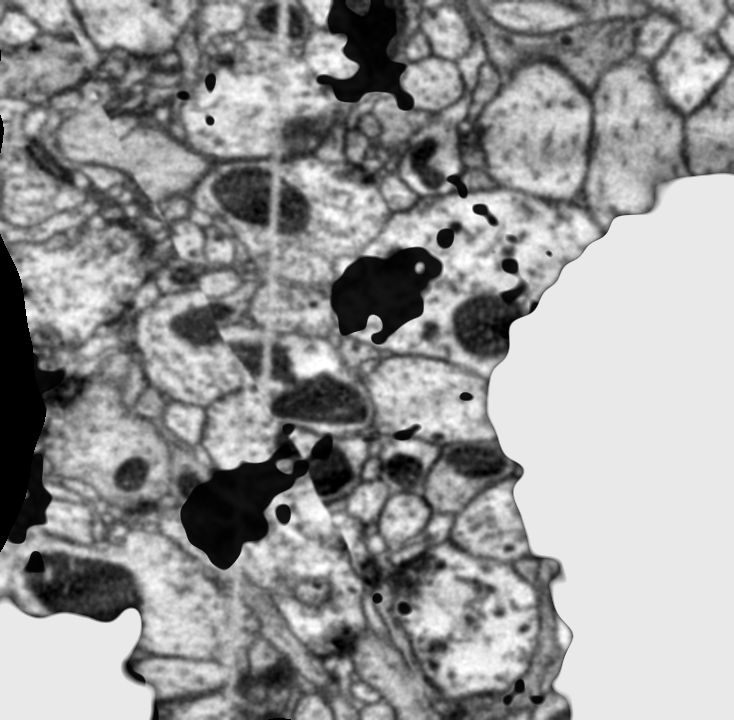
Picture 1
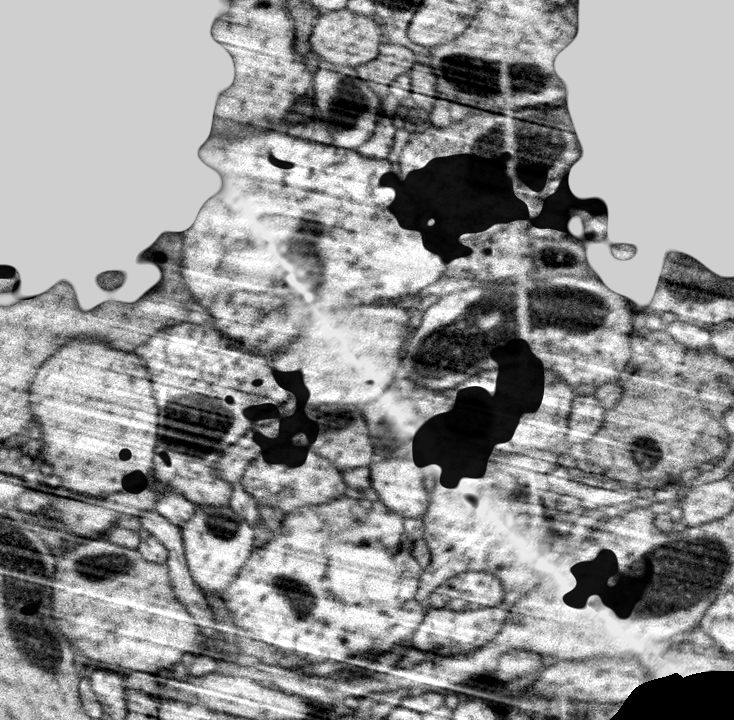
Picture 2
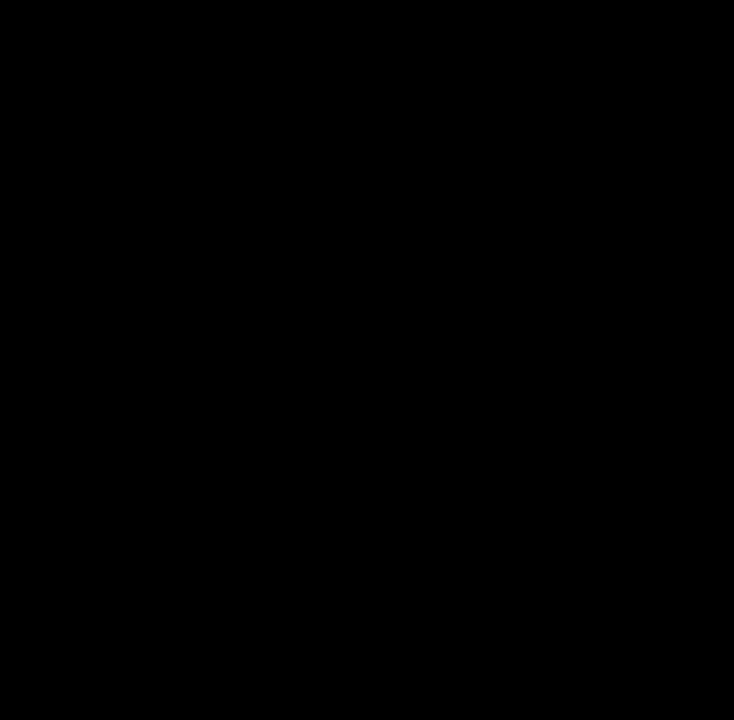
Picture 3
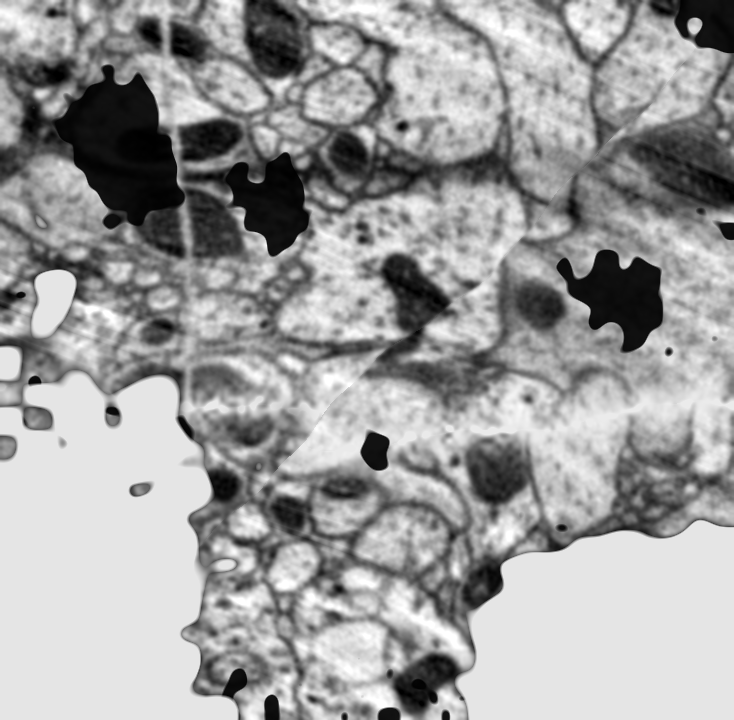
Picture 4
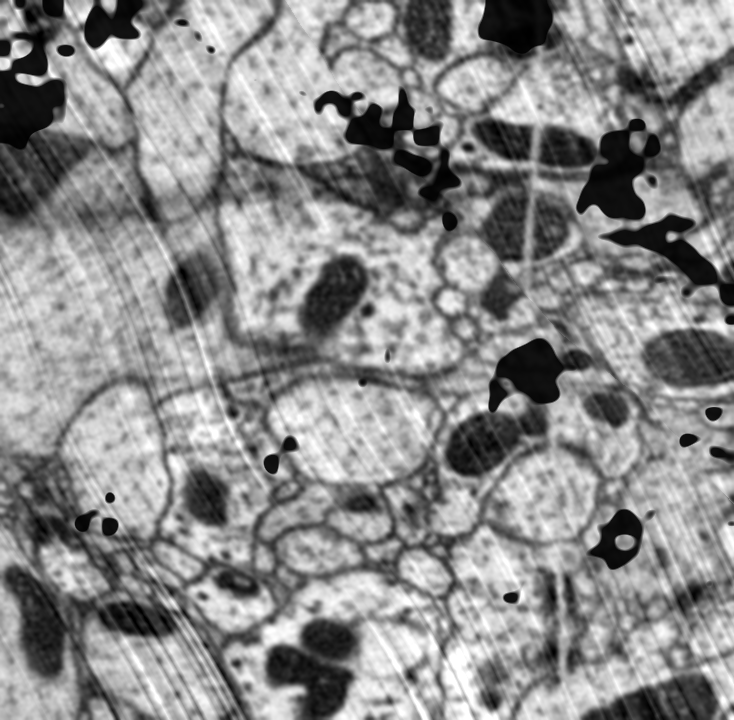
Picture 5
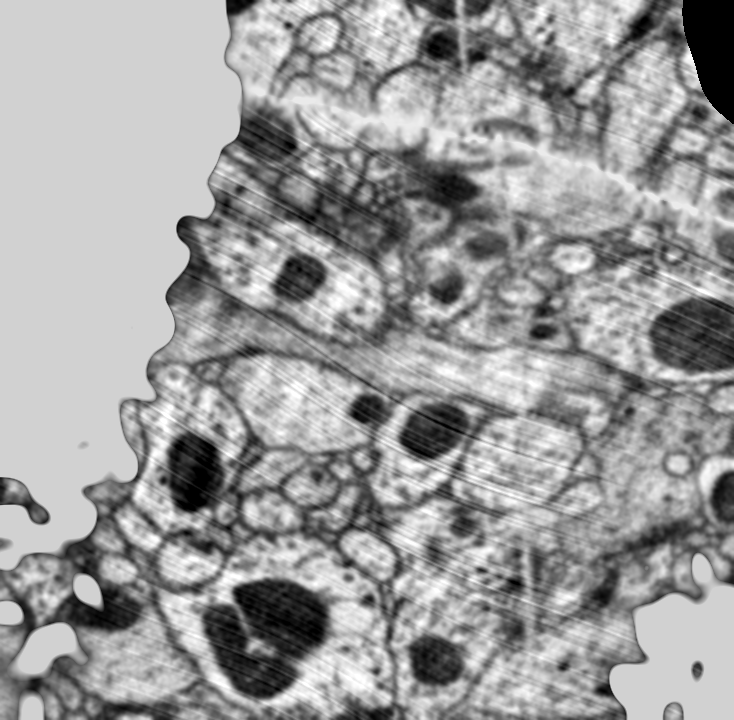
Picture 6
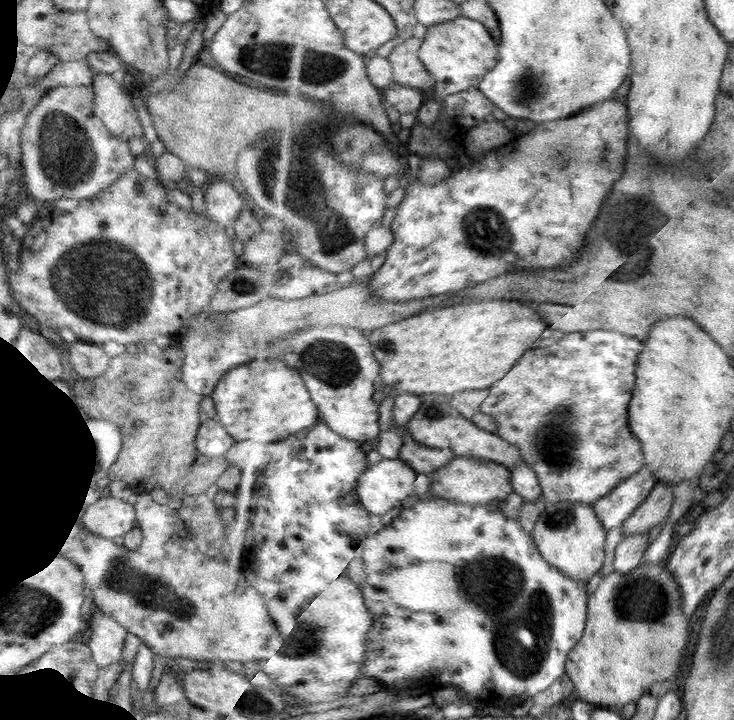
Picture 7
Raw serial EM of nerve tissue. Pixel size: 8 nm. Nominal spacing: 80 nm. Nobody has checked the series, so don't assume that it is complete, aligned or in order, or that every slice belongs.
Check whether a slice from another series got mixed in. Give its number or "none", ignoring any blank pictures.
none

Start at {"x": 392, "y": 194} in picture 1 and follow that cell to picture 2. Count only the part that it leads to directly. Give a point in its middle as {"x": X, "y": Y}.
{"x": 378, "y": 147}

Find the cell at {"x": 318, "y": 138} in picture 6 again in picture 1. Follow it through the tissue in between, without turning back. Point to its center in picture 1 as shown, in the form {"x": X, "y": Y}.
{"x": 429, "y": 86}

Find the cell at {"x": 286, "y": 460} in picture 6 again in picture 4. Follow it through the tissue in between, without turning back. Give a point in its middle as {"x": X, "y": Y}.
{"x": 400, "y": 485}

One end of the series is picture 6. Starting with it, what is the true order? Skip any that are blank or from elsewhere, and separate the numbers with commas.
6, 7, 5, 4, 2, 1

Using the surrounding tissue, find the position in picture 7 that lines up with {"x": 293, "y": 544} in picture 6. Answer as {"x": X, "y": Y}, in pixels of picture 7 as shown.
{"x": 455, "y": 510}

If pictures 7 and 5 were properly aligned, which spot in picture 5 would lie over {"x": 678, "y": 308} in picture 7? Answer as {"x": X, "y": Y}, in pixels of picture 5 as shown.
{"x": 133, "y": 356}

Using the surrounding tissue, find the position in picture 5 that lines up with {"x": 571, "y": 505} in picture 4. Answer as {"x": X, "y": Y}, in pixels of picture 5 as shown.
{"x": 123, "y": 522}

